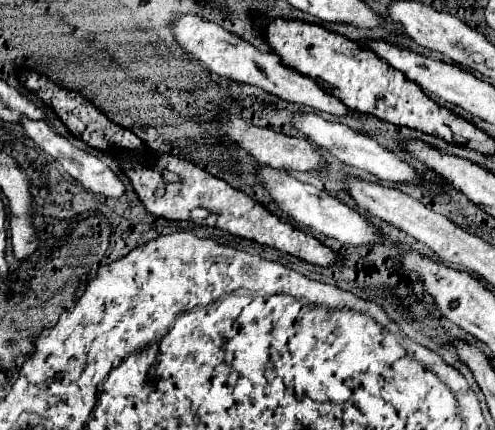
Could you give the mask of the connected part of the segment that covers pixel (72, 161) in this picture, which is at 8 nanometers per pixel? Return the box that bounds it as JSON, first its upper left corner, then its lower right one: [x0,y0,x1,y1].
[21,121,127,197]

